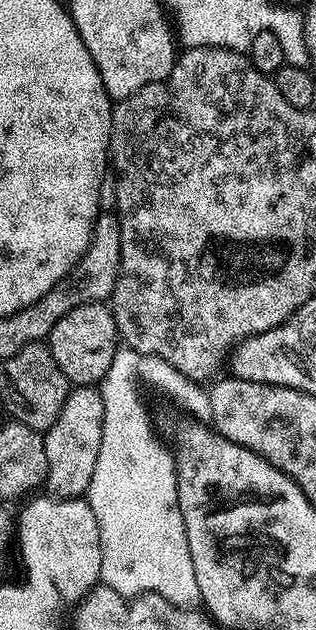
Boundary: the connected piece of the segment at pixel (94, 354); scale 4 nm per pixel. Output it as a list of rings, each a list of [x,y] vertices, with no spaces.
[[[102,301],[73,307],[73,311],[61,318],[57,327],[53,327],[49,338],[49,348],[53,359],[57,359],[57,367],[61,367],[61,371],[75,387],[98,386],[105,371],[109,371],[109,363],[113,363],[113,355],[119,344],[119,332],[110,304]]]

